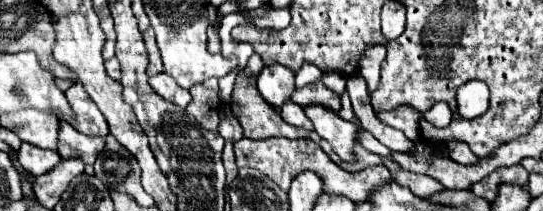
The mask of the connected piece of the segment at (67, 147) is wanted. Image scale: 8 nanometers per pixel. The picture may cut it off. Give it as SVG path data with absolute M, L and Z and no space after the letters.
M67 121L59 127L59 155L79 157L83 163L95 163L97 155L105 149L105 137L87 137L75 131Z

